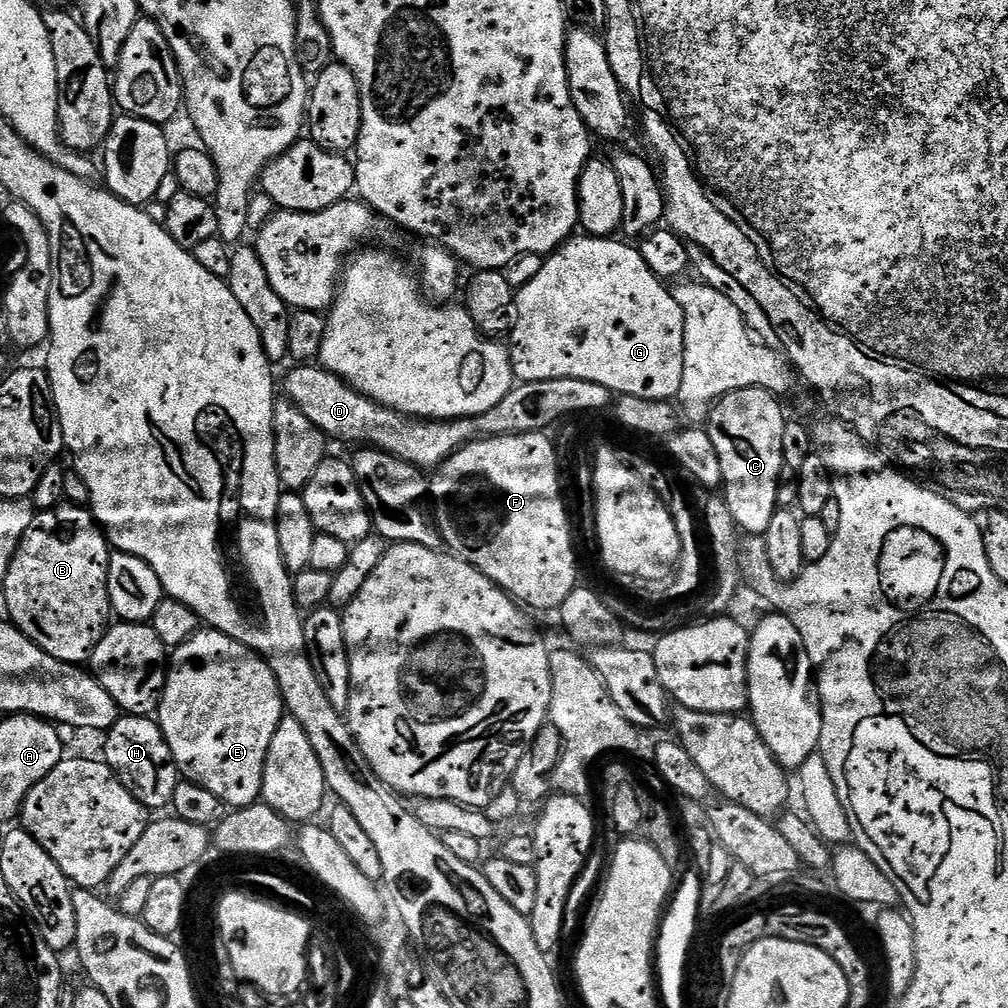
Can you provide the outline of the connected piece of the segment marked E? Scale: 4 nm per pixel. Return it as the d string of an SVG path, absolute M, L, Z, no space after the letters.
M201 627L171 653L168 678L160 695L160 729L174 754L181 777L206 786L210 794L218 794L229 809L249 808L261 799L270 738L274 738L274 730L278 730L278 722L285 714L284 699L268 661L218 629Z

